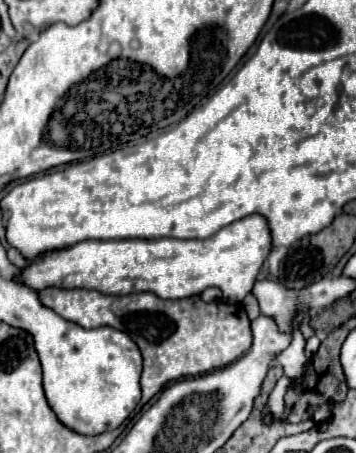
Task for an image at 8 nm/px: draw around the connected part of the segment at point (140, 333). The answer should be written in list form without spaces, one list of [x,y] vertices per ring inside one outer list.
[[[43,289],[39,293],[39,299],[43,305],[57,311],[63,319],[73,321],[85,329],[93,327],[115,327],[131,335],[131,339],[139,345],[143,353],[143,375],[141,375],[141,389],[143,393],[159,393],[169,381],[177,381],[181,377],[195,377],[203,375],[215,369],[221,369],[241,355],[245,355],[251,347],[251,327],[249,319],[245,315],[245,309],[241,309],[239,303],[225,303],[225,301],[211,301],[205,303],[201,299],[175,299],[175,301],[163,301],[155,293],[137,293],[137,295],[125,295],[125,297],[113,297],[103,295],[99,291],[87,291],[87,289]]]

